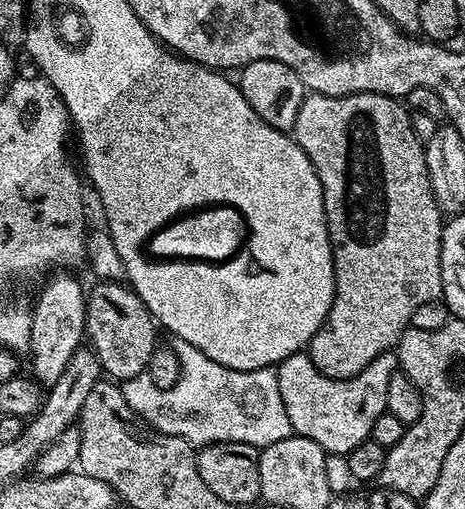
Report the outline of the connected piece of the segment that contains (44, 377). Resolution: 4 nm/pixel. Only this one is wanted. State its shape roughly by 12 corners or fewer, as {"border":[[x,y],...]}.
{"border":[[62,271],[30,315],[33,380],[49,387],[83,344],[87,290]]}

